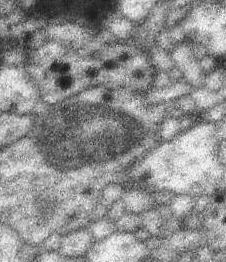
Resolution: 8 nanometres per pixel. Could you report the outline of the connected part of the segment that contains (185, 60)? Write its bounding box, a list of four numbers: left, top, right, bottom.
[169,40,205,88]

